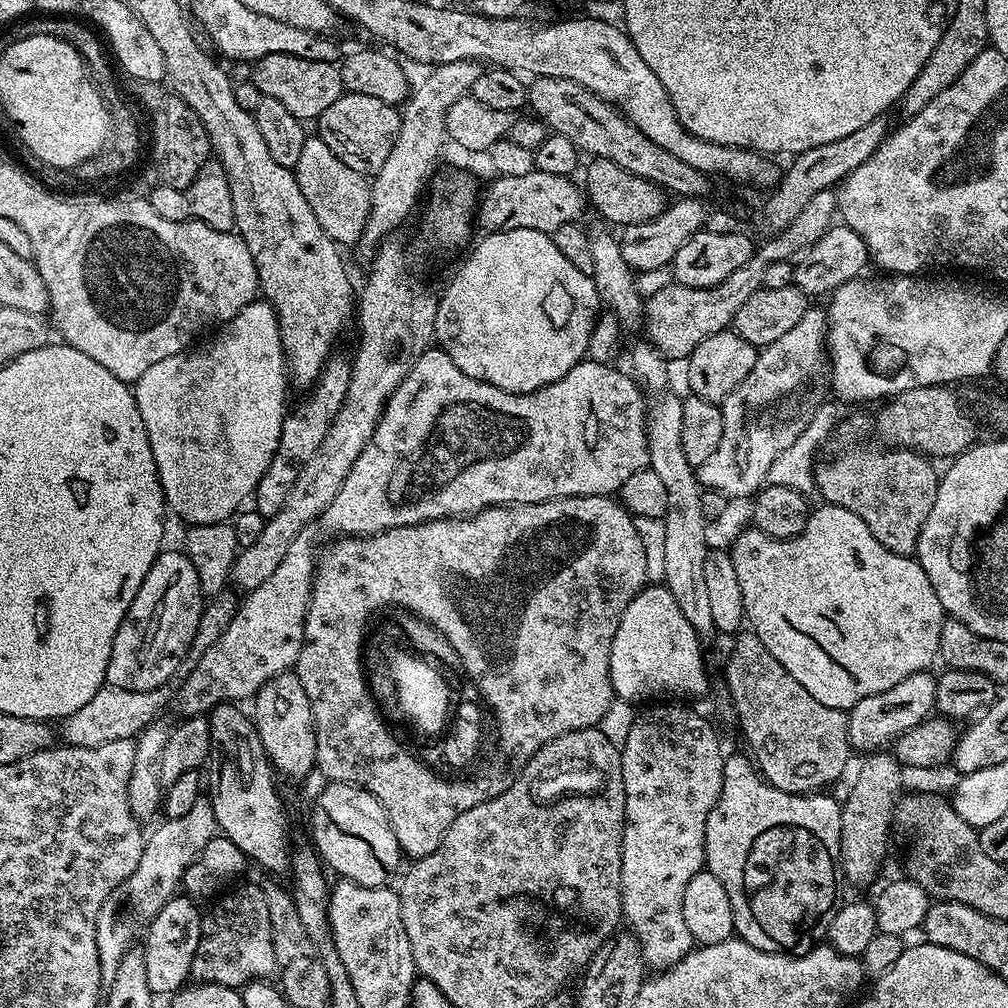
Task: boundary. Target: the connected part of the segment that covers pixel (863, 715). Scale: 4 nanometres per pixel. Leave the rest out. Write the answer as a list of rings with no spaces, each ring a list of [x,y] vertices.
[[[925,670],[918,674],[910,674],[910,678],[902,678],[898,686],[890,686],[890,690],[882,690],[882,694],[870,694],[870,698],[862,698],[848,712],[848,742],[860,754],[871,754],[889,745],[896,737],[914,726],[924,723],[933,715],[936,706],[936,676]]]

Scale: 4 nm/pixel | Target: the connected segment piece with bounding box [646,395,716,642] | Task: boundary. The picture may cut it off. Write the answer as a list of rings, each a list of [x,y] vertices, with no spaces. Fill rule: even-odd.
[[[660,396],[646,408],[648,425],[648,463],[654,474],[658,474],[662,486],[668,491],[668,513],[662,517],[666,530],[665,574],[663,583],[674,594],[682,614],[690,626],[694,626],[701,641],[708,642],[714,636],[716,627],[710,611],[710,597],[705,581],[708,528],[710,522],[702,514],[702,485],[696,477],[696,468],[686,459],[682,446],[682,406],[683,399],[676,396]]]

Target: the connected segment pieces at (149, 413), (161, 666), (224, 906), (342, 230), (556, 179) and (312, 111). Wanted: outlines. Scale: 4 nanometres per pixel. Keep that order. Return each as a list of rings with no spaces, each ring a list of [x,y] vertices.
[[[263,298],[252,300],[237,316],[226,321],[217,332],[220,333],[209,342],[204,356],[200,352],[185,350],[174,354],[170,358],[162,358],[162,362],[154,362],[154,366],[150,366],[150,370],[146,370],[146,374],[142,374],[134,382],[138,414],[142,414],[146,434],[150,438],[150,450],[154,454],[156,472],[160,476],[160,485],[164,491],[164,503],[171,511],[173,508],[185,520],[185,525],[188,526],[194,524],[223,524],[231,521],[241,511],[242,505],[240,503],[247,496],[249,499],[255,493],[262,474],[266,474],[266,466],[270,466],[270,458],[274,458],[274,450],[278,446],[278,438],[286,415],[284,395],[287,394],[288,388],[290,389],[290,377],[284,359],[284,347],[280,337],[278,318],[275,310],[272,309],[272,305],[267,300]]]
[[[161,551],[146,574],[126,618],[114,634],[110,662],[104,675],[111,687],[122,690],[154,690],[175,677],[176,668],[193,647],[196,631],[202,628],[202,593],[198,574],[183,551]]]
[[[252,884],[240,887],[225,891],[215,901],[217,904],[203,913],[200,941],[192,963],[193,981],[240,990],[252,980],[268,980],[277,975],[264,889]]]
[[[308,134],[302,145],[294,171],[298,190],[310,202],[310,210],[314,210],[314,218],[330,234],[337,245],[356,244],[361,239],[368,215],[371,212],[371,183],[365,173],[350,170],[326,142],[318,134]]]
[[[533,170],[526,173],[524,176],[502,176],[497,175],[495,177],[496,181],[489,186],[488,189],[483,189],[482,195],[478,200],[478,224],[484,227],[483,231],[485,233],[489,232],[505,232],[506,230],[538,230],[539,232],[551,233],[554,230],[558,230],[558,226],[563,224],[574,224],[581,219],[580,215],[583,214],[584,208],[586,209],[586,196],[582,191],[581,185],[579,183],[575,184],[575,179],[572,176],[559,176],[558,174],[546,174],[545,172],[539,170]]]
[[[266,54],[266,58],[255,61],[251,68],[250,83],[258,86],[261,97],[269,96],[282,102],[301,122],[319,120],[320,115],[345,93],[339,67],[330,62],[310,62],[310,58],[294,58],[294,54]]]

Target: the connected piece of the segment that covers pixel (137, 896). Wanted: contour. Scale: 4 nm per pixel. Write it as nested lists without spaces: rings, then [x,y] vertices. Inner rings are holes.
[[[201,798],[194,802],[193,808],[182,814],[182,818],[164,818],[161,824],[144,841],[142,862],[138,862],[138,870],[126,878],[102,902],[102,910],[98,910],[96,923],[96,941],[98,942],[98,958],[100,959],[100,983],[110,986],[114,982],[114,973],[118,962],[124,957],[126,949],[133,943],[132,928],[120,911],[124,904],[136,904],[139,900],[153,900],[153,905],[159,906],[177,895],[181,887],[184,872],[199,856],[206,846],[218,834],[214,810],[207,799]]]

